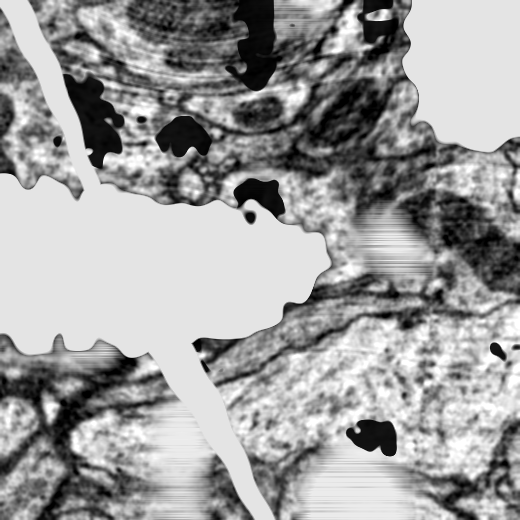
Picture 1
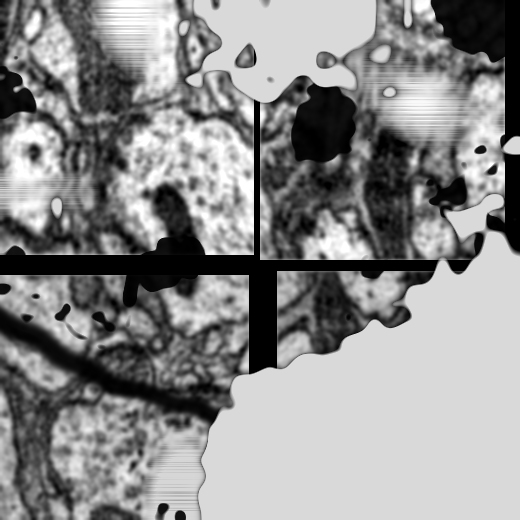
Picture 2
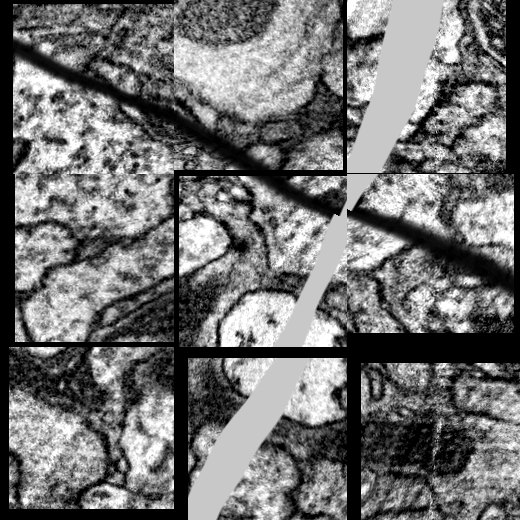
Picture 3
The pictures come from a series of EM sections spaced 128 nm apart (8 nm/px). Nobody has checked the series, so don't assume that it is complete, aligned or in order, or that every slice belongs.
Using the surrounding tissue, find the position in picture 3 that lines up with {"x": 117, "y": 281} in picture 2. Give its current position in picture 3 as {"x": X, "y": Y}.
{"x": 274, "y": 155}

